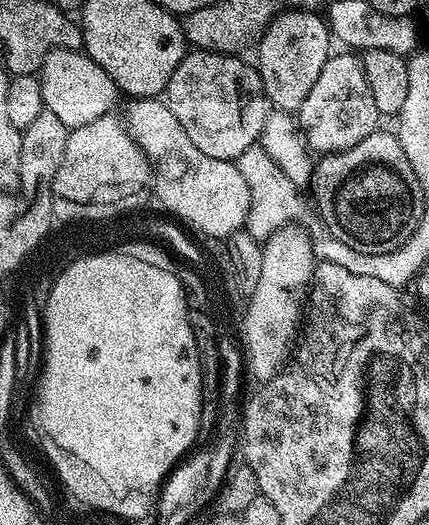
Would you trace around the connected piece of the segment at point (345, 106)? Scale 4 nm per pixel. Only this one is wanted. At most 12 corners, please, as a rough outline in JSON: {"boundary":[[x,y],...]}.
{"boundary":[[330,53],[299,111],[313,152],[378,129],[360,57]]}

